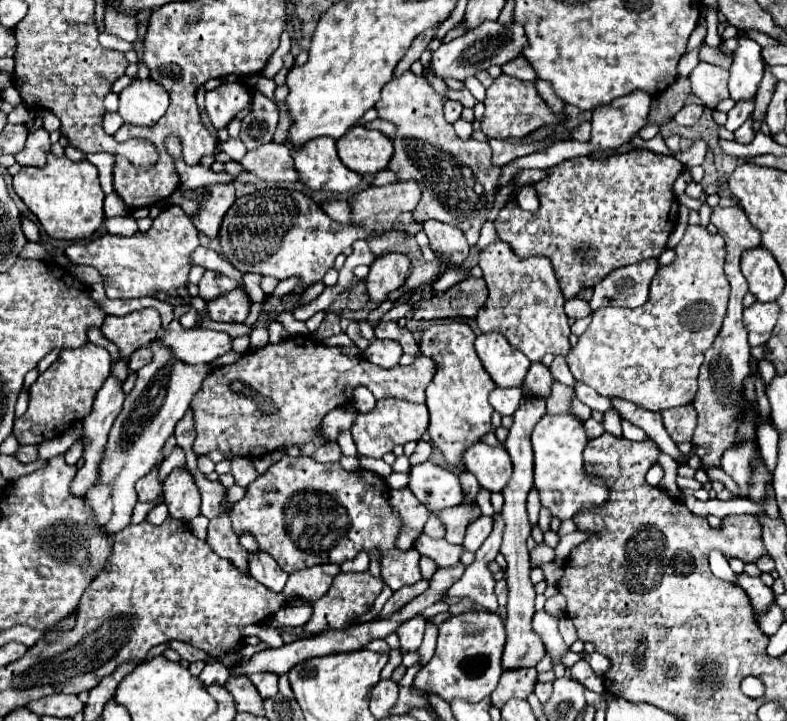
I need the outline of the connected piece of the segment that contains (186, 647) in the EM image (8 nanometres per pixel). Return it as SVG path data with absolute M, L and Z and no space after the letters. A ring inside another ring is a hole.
M168 642L168 646L174 648L174 650L180 654L180 658L184 658L184 660L188 660L188 662L206 660L206 656L208 656L206 652L194 648L194 646L190 646L190 644L184 644L184 642Z

